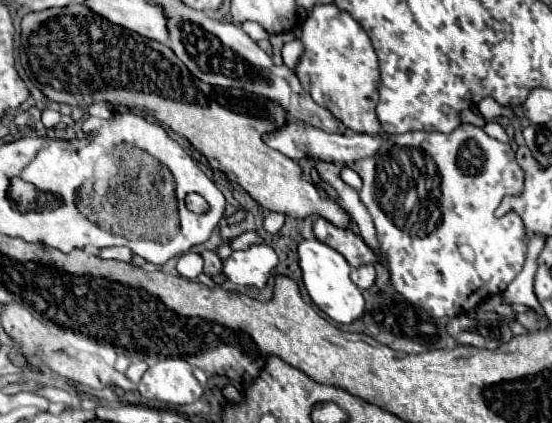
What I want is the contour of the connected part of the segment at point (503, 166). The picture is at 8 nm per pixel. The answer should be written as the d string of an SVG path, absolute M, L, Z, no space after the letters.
M287 119L279 131L263 135L263 141L289 159L299 161L303 157L313 157L315 161L327 161L339 169L351 167L359 173L363 179L363 191L359 191L359 195L375 223L381 251L387 257L391 285L409 303L421 307L431 317L457 317L469 313L487 297L503 293L525 265L527 231L523 219L515 211L495 217L505 195L523 193L523 169L515 161L511 145L489 137L475 125L463 123L447 135L409 131L403 135L381 133L371 137L353 131L333 135L311 125L301 125L295 119Z

